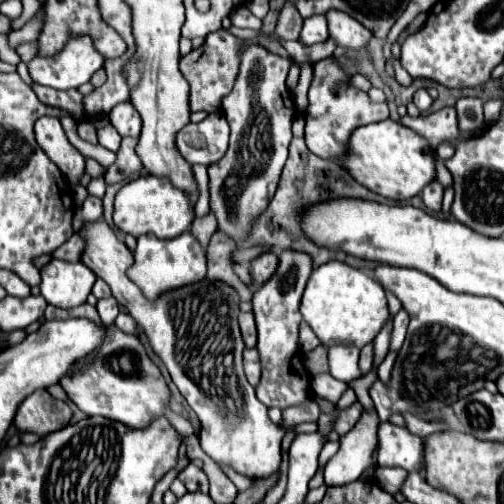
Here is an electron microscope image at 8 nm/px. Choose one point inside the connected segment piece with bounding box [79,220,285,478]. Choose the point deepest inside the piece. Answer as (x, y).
(194, 329)

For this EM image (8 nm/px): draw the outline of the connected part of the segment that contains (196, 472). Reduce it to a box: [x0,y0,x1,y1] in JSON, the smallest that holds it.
[177,464,209,494]

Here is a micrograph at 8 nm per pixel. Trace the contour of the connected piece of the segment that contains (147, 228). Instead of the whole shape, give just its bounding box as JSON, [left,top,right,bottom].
[113,176,195,238]

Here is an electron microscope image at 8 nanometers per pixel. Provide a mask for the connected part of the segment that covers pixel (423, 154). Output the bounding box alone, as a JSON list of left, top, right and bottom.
[337,118,435,200]

